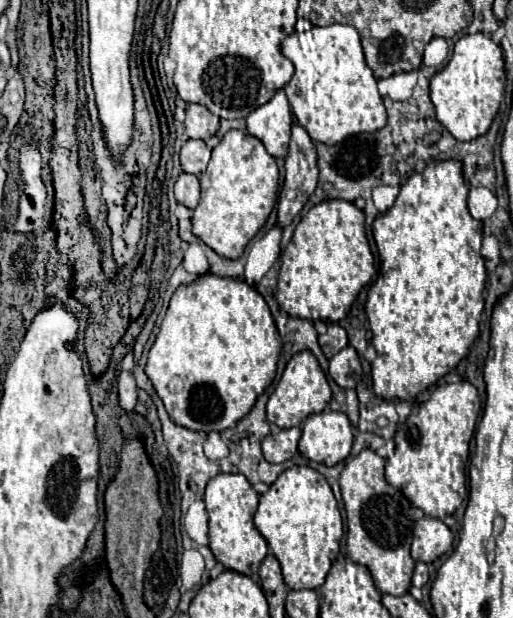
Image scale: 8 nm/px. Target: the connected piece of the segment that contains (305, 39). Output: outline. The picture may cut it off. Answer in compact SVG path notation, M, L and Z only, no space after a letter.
M329 24L323 28L313 28L309 32L293 32L283 40L281 50L295 66L295 74L283 90L287 92L289 104L293 108L293 114L297 116L299 124L303 124L303 128L307 128L309 136L315 142L337 144L349 136L355 136L361 132L375 132L385 126L387 112L383 106L383 98L377 90L377 80L365 62L359 32L353 26Z

